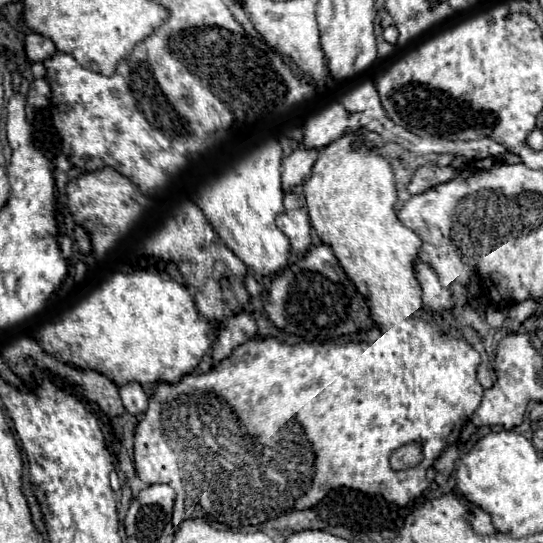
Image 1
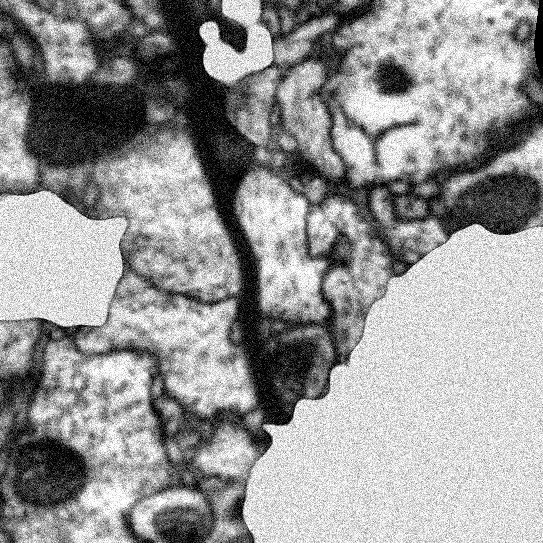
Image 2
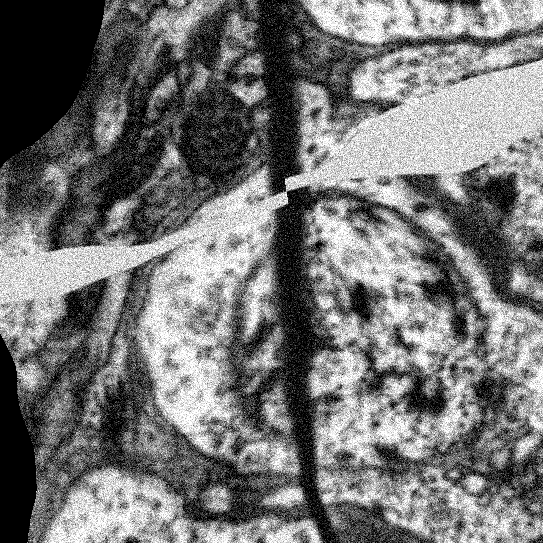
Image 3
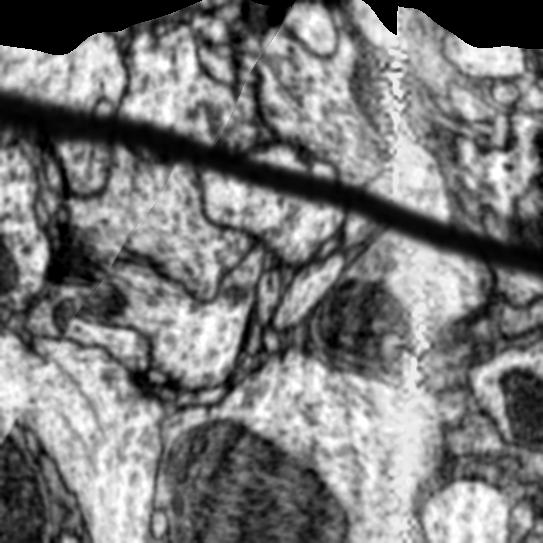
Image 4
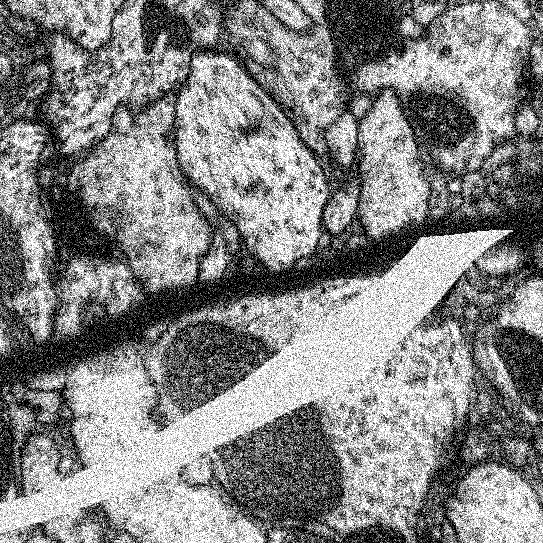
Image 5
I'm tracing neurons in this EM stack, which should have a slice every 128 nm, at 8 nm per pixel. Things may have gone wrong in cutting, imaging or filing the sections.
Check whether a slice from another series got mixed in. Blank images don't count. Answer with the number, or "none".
3

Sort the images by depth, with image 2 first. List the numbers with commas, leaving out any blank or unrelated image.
2, 1, 5, 4

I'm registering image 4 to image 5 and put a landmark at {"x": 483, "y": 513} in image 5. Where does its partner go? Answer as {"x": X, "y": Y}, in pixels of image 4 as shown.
{"x": 464, "y": 524}

